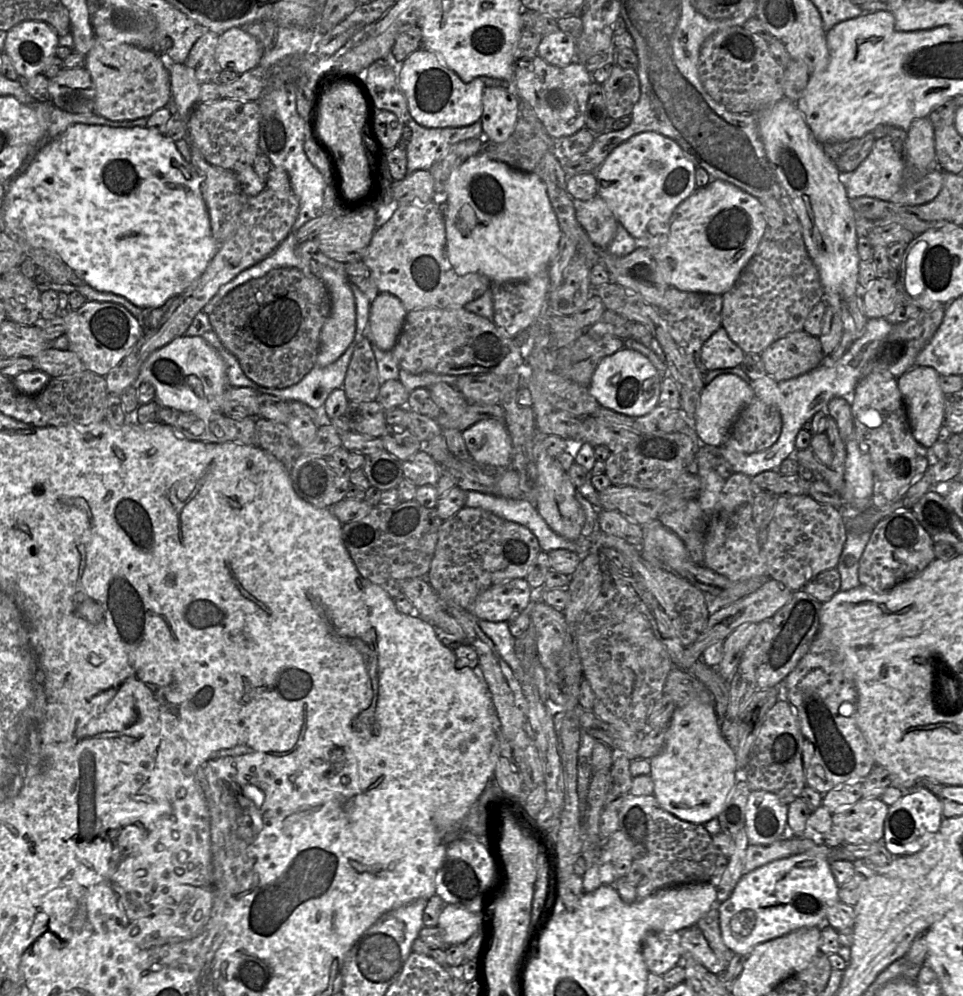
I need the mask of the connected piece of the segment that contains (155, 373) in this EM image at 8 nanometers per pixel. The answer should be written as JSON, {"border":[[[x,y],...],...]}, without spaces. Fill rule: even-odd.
{"border":[[[185,335],[150,354],[141,367],[139,382],[154,386],[160,406],[192,413],[202,420],[221,413],[221,398],[228,388],[225,364],[217,351],[203,338]]]}

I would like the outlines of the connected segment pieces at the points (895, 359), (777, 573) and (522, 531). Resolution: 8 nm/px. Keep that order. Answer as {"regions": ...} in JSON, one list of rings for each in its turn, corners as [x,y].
{"regions":[[[[945,305],[921,310],[915,318],[893,325],[892,330],[878,348],[874,357],[862,369],[861,379],[873,372],[889,372],[898,378],[912,369],[915,366],[918,354],[929,343],[941,325],[945,310]]],[[[781,495],[768,526],[767,542],[763,546],[766,557],[767,575],[783,582],[793,592],[801,590],[819,573],[837,567],[847,539],[846,519],[839,509],[822,504],[810,495]]],[[[464,507],[443,521],[431,566],[425,578],[443,601],[452,601],[469,610],[476,597],[490,586],[514,578],[525,578],[541,551],[537,538],[525,526],[480,508]]]]}

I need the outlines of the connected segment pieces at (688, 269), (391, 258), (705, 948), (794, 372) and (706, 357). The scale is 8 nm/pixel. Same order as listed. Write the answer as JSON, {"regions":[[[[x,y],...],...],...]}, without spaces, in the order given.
{"regions":[[[[711,179],[711,181],[706,186],[696,188],[695,191],[688,198],[686,198],[677,206],[670,220],[668,235],[657,235],[654,238],[643,239],[636,242],[637,248],[643,247],[647,248],[650,251],[651,255],[657,263],[663,279],[669,287],[673,287],[680,291],[723,295],[734,286],[742,271],[755,254],[766,229],[767,223],[764,217],[761,201],[729,182],[719,179]]],[[[435,201],[425,206],[399,206],[393,216],[376,229],[362,262],[370,269],[379,292],[399,298],[407,312],[423,308],[464,307],[491,287],[491,281],[482,274],[459,275],[454,270],[447,254],[444,213]]],[[[696,924],[681,932],[681,946],[683,955],[693,957],[711,973],[721,975],[725,972],[729,961],[714,952]]],[[[803,330],[778,339],[760,355],[767,375],[777,381],[806,374],[821,365],[825,357],[819,338]]],[[[722,326],[704,342],[700,361],[708,370],[741,366],[745,352],[734,343]]]]}

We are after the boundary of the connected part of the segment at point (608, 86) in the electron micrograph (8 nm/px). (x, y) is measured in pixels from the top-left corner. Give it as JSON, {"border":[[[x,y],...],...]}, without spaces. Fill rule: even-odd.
{"border":[[[614,64],[610,76],[602,85],[608,117],[617,119],[631,115],[640,97],[636,70]]]}

